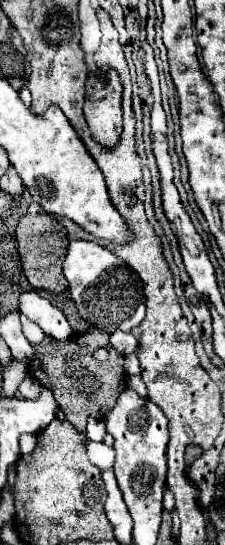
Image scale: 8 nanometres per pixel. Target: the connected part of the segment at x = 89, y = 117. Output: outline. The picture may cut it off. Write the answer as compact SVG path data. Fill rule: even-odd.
M98 67L86 79L84 117L92 137L106 147L118 143L122 133L122 83L116 69Z

